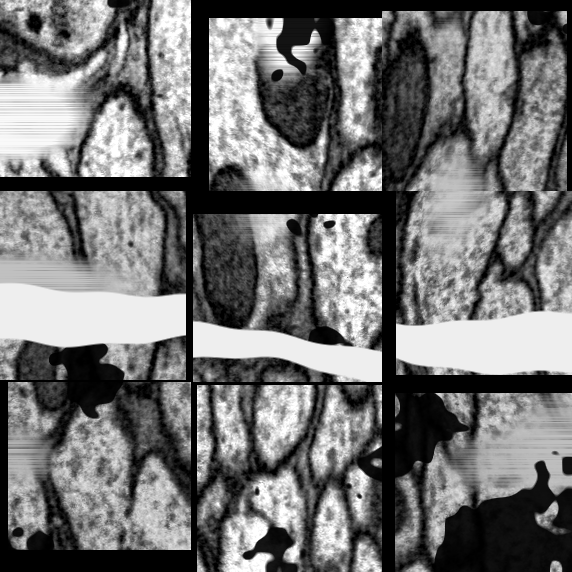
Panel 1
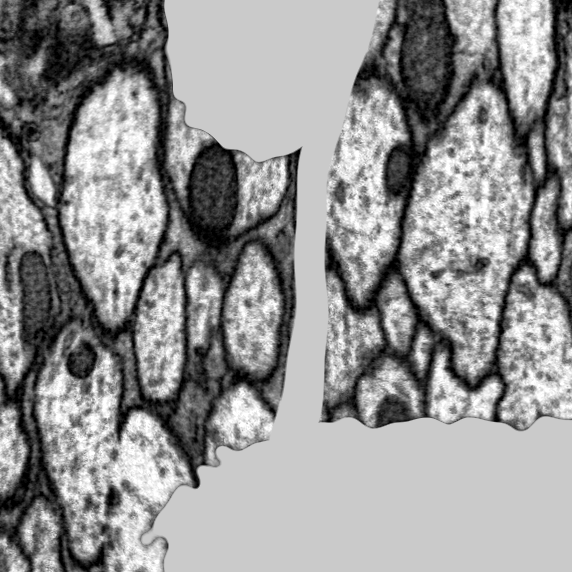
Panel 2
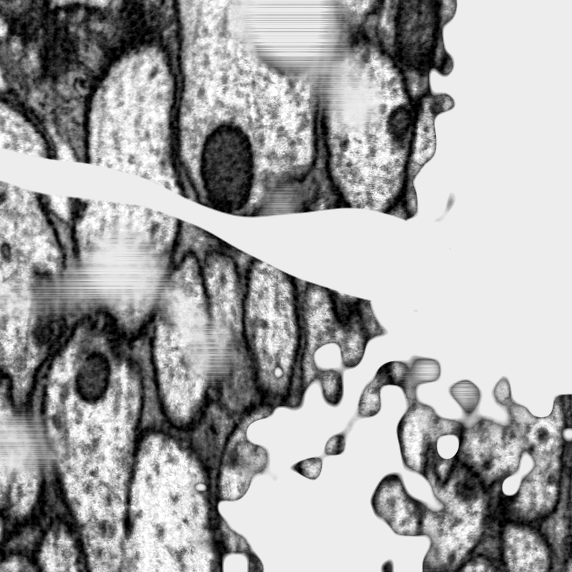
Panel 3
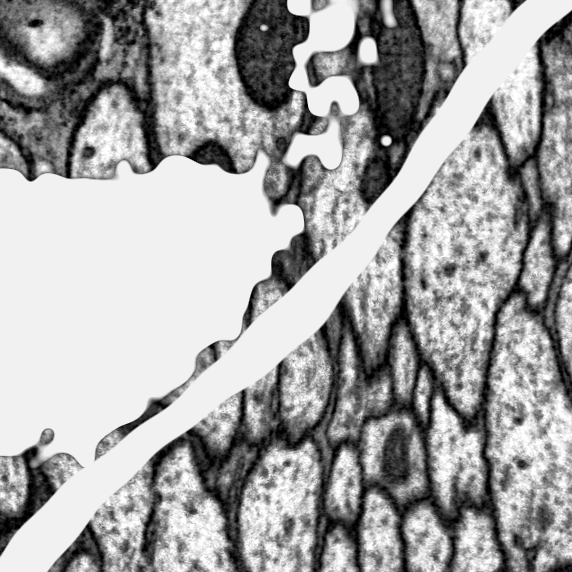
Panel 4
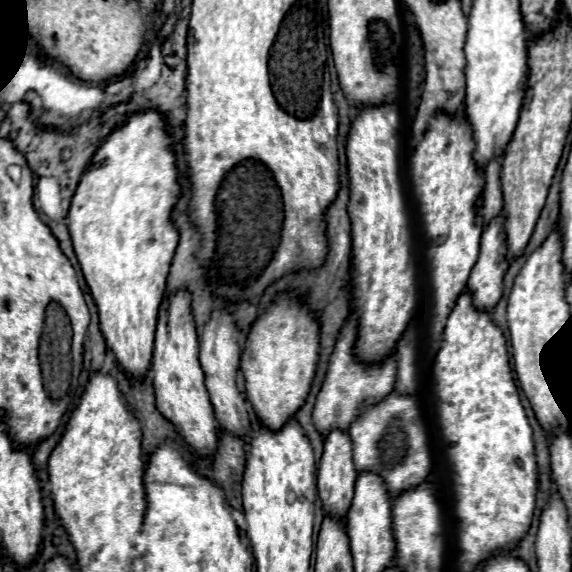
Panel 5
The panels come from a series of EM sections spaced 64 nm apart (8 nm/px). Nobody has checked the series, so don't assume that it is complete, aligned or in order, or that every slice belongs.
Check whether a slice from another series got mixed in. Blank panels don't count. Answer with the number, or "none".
none

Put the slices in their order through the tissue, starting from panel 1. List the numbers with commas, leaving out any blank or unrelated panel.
1, 5, 4, 2, 3

